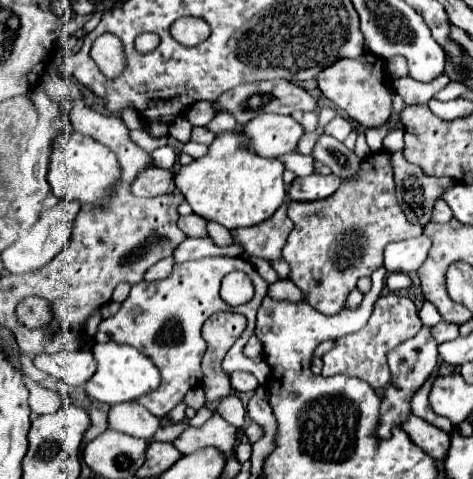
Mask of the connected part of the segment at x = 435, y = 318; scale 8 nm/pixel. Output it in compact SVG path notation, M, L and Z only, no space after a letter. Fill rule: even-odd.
M423 302L421 310L419 310L419 316L421 316L425 326L435 326L435 324L441 322L441 316L439 316L437 308L433 304L429 304L429 302Z

